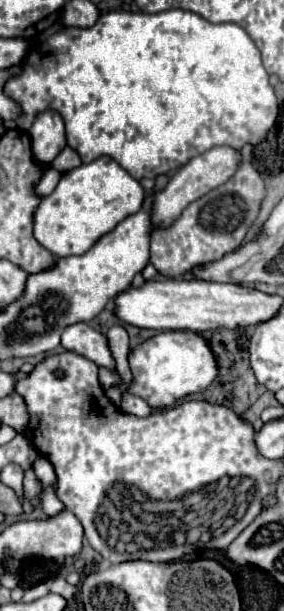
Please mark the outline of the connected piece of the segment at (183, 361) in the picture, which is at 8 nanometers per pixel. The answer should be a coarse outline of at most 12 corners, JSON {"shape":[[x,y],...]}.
{"shape":[[163,331],[129,353],[123,393],[153,409],[211,385],[211,347]]}

